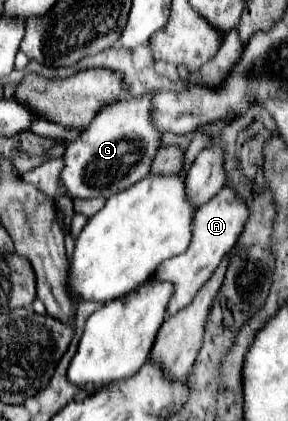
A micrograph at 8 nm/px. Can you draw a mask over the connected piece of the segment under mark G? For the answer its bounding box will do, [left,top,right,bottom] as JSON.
[61,94,163,198]

